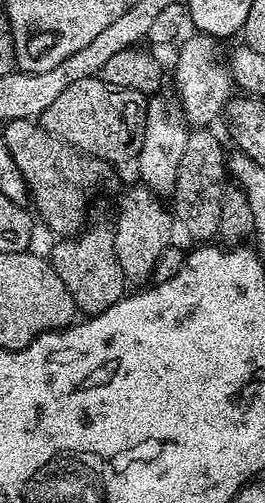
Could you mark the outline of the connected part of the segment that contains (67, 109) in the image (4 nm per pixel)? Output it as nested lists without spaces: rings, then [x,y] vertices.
[[[99,76],[71,83],[39,117],[40,125],[92,159],[121,164],[136,159],[146,128],[148,99],[138,91],[107,86]]]

